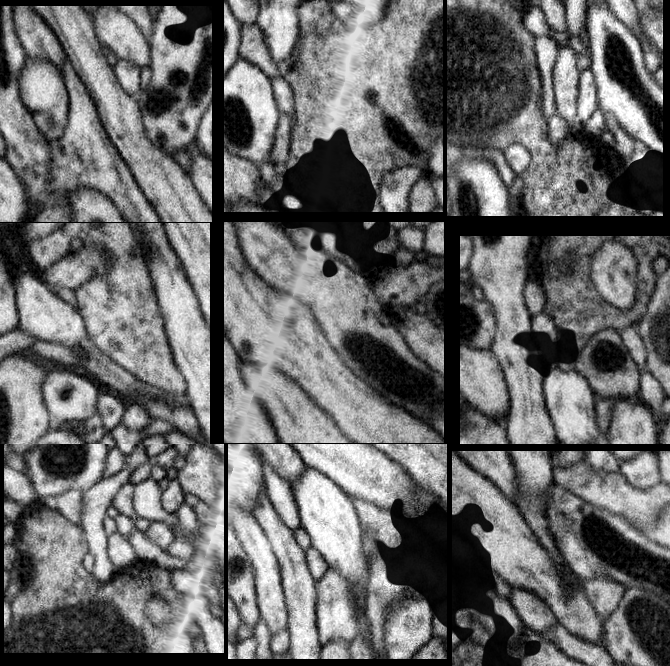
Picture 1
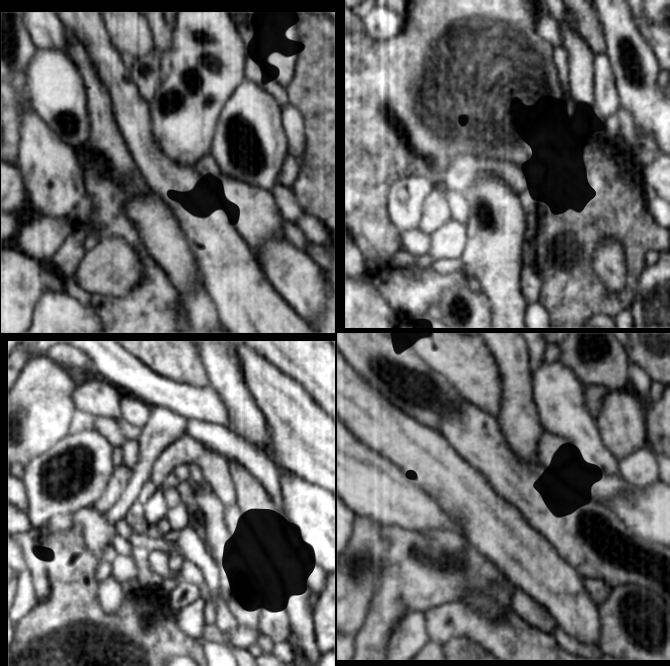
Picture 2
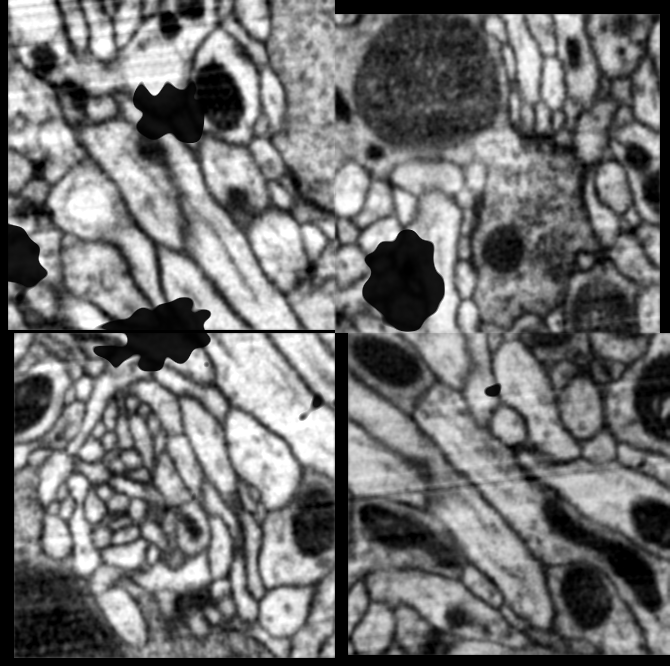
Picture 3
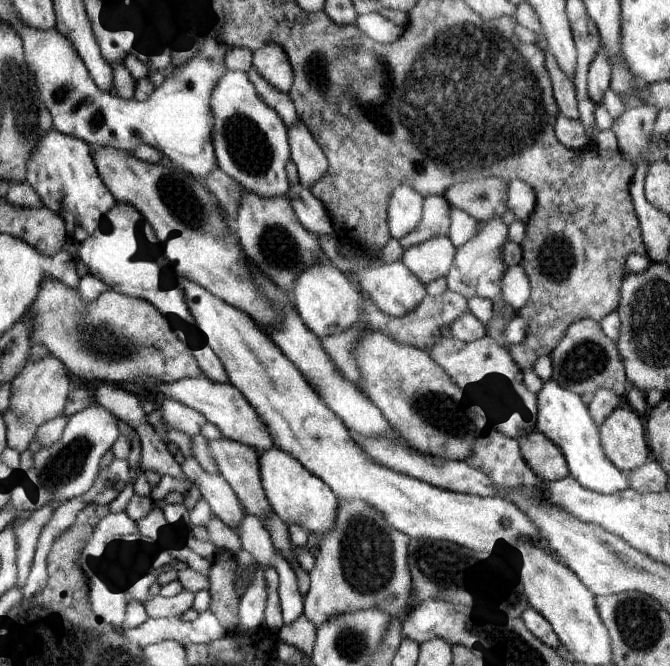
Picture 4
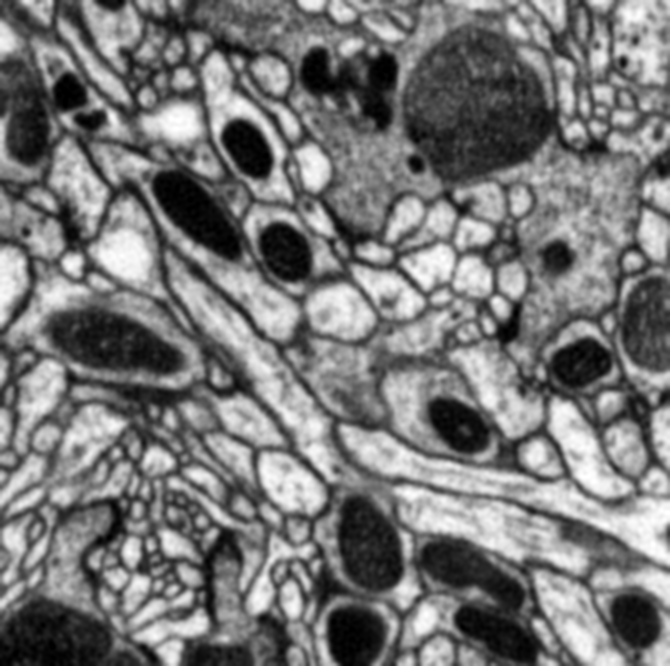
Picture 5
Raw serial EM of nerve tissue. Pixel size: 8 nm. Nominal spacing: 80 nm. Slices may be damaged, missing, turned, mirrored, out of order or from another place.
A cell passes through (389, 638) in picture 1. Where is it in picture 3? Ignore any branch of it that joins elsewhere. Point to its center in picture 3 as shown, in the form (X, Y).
(353, 607)

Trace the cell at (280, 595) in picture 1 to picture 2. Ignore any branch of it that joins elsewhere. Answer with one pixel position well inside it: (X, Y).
(274, 620)

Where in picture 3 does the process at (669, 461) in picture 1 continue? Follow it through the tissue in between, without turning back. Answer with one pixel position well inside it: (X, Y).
(666, 470)

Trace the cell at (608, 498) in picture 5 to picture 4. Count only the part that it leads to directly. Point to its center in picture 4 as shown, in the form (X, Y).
(563, 416)

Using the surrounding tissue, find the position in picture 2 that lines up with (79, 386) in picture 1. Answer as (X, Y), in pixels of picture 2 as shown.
(101, 388)

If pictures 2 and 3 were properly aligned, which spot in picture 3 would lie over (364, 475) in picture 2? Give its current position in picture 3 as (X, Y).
(321, 439)

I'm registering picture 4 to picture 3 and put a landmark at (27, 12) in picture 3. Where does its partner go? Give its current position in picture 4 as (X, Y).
(49, 68)

